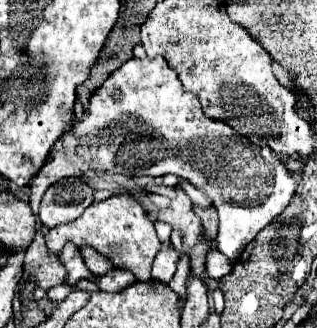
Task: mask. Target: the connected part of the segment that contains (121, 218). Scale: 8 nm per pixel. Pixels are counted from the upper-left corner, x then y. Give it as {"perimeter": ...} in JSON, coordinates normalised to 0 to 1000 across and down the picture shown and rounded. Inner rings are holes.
{"perimeter":[[[404,591],[347,598],[322,616],[278,628],[265,640],[265,652],[252,665],[240,665],[233,677],[161,695],[139,720],[139,732],[151,750],[151,774],[174,780],[192,771],[199,750],[215,735],[224,735],[240,756],[284,750],[303,768],[315,768],[328,787],[341,787],[360,811],[410,823],[435,860],[479,854],[473,817],[505,762],[505,732],[492,720],[486,677],[454,646],[454,634],[435,622],[435,610],[423,610]]]}

